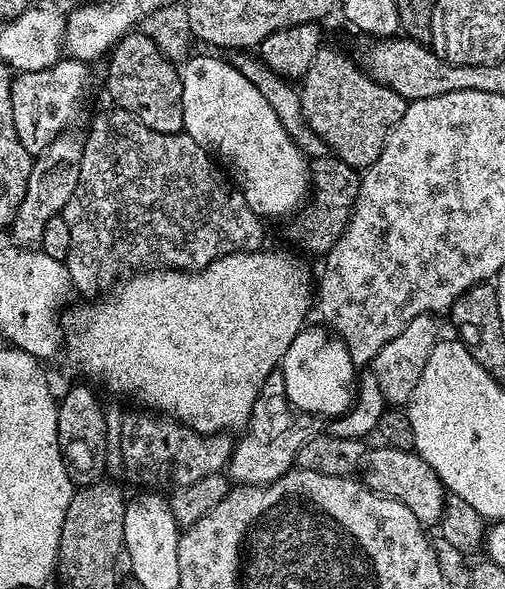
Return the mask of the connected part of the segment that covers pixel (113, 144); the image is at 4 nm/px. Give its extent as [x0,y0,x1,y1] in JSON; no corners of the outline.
[60,107,263,299]

